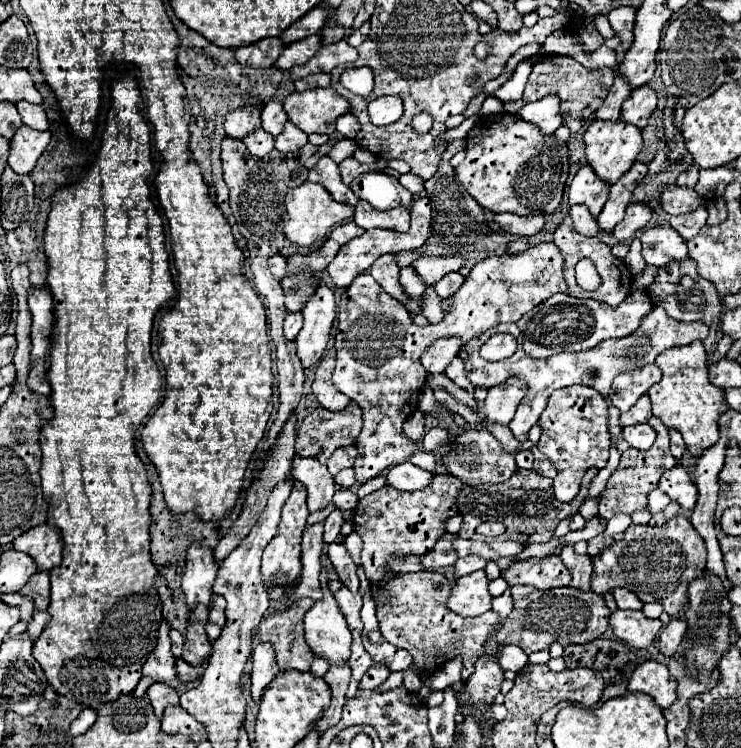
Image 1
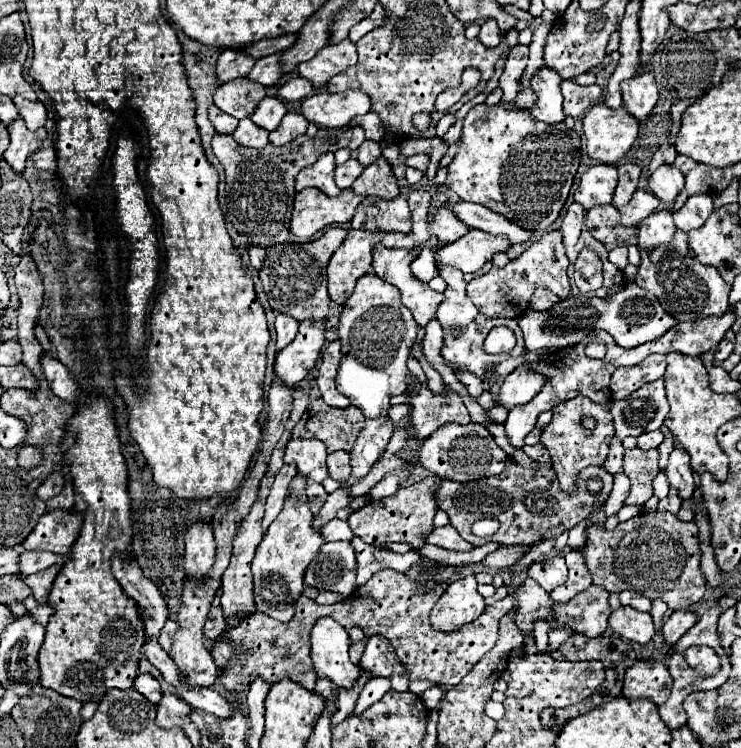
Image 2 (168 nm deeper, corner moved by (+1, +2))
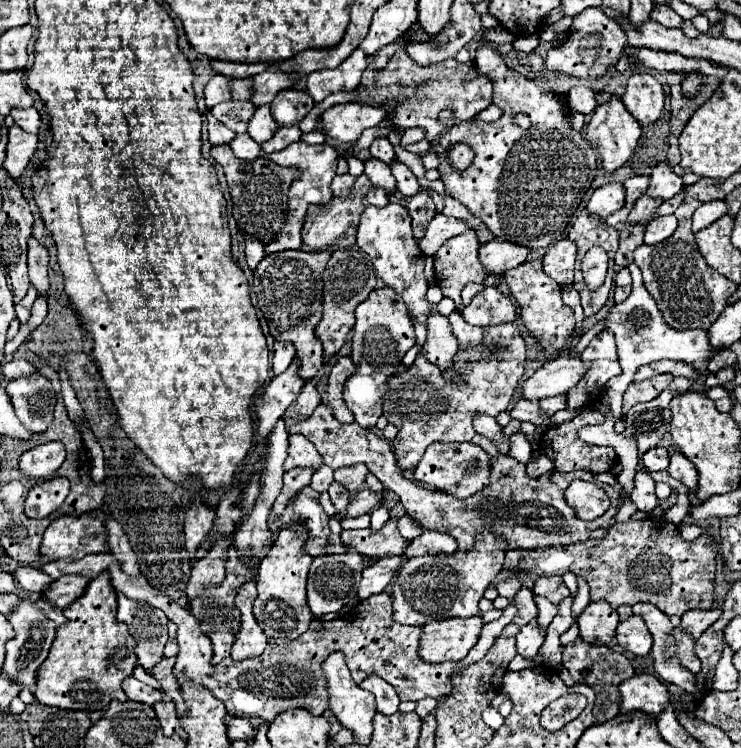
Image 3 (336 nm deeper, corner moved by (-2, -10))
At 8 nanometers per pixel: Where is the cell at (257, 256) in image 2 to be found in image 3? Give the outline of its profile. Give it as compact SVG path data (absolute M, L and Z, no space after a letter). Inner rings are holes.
M248 240L246 242L246 262L248 262L248 268L254 270L256 264L264 258L264 244L260 244L258 240Z

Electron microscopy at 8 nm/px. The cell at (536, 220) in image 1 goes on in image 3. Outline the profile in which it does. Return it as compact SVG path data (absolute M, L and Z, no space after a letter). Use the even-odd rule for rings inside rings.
M436 214L432 218L432 222L426 228L426 236L418 242L420 250L426 256L434 256L436 250L444 244L444 240L456 236L456 234L464 234L472 230L472 226L466 220L460 218L452 218L452 216L444 216L444 214Z

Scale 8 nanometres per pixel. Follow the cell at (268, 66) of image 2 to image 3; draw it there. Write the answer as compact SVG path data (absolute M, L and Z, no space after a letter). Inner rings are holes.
M252 78L232 80L232 98L234 100L250 100L252 98Z

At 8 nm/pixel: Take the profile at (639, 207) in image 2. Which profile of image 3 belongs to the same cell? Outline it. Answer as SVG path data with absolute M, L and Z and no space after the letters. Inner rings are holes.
M640 196L634 204L634 208L630 210L630 224L648 224L654 214L656 214L656 208L662 204L662 200L656 200L656 198L650 198L650 196Z

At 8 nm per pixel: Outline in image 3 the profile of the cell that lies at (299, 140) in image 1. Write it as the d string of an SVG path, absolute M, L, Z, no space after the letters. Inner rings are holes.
M280 126L278 132L272 136L272 140L268 140L268 142L262 144L262 150L264 150L266 154L278 152L278 150L286 148L288 144L298 142L300 136L302 136L302 130L300 130L298 126Z

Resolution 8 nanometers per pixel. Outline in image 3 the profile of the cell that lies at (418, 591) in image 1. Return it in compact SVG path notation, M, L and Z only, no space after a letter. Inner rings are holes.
M110 552L88 554L82 560L48 562L40 570L52 576L52 580L64 574L80 574L80 576L96 578L100 572L108 570L112 586L120 594L132 600L148 602L154 608L160 608L168 616L168 620L178 626L176 640L178 640L180 652L176 656L174 676L182 676L186 680L194 680L210 688L212 694L226 704L226 710L230 716L260 718L266 722L272 722L280 712L290 710L290 708L306 708L310 714L322 716L322 712L328 708L328 694L326 694L326 680L320 672L320 664L334 650L344 652L346 664L350 672L354 672L356 684L360 684L368 674L376 672L380 678L384 678L388 684L394 686L400 700L418 702L428 696L436 700L446 698L448 692L452 692L452 672L456 672L456 668L466 668L468 664L476 664L478 660L482 660L486 652L492 648L496 636L500 636L504 626L512 622L512 618L516 616L516 606L512 604L512 596L522 587L520 578L506 578L496 584L499 595L510 600L510 606L504 610L504 614L498 620L484 624L482 636L476 642L476 646L468 652L466 658L458 662L428 664L426 660L420 660L418 646L420 646L422 628L398 624L396 620L392 620L392 596L388 592L380 592L360 601L348 615L330 620L330 622L322 622L314 618L310 628L296 640L268 640L266 650L256 658L232 660L228 656L220 664L212 664L212 644L208 636L200 632L196 618L186 608L180 608L174 600L160 594L156 588L152 588L144 576L138 576L138 578L126 576Z

